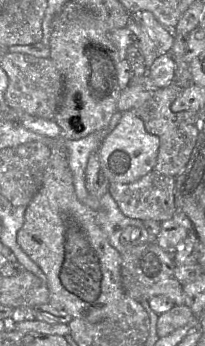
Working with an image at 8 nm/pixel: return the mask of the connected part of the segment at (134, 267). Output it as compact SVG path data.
M156 242L137 245L121 254L121 258L121 276L125 294L139 302L160 295L168 297L175 305L185 304L183 285L174 275L176 264L172 254L162 249Z

